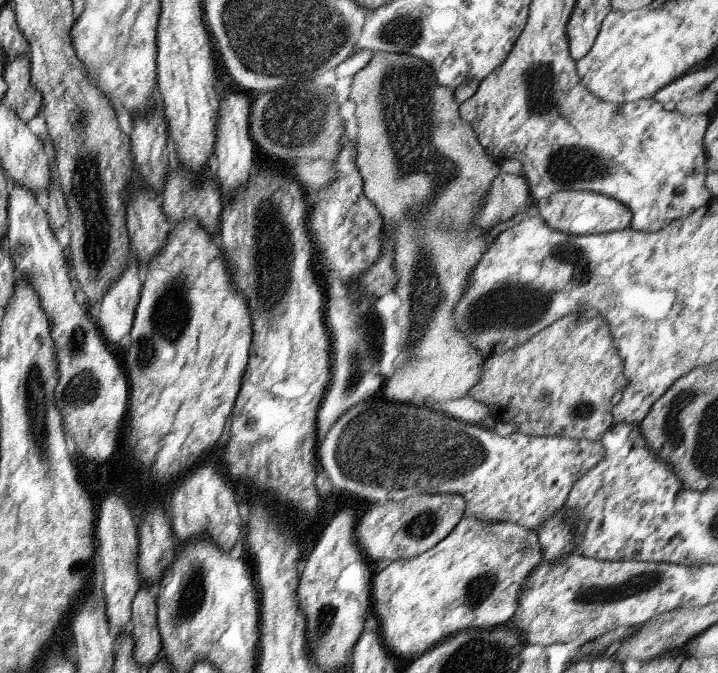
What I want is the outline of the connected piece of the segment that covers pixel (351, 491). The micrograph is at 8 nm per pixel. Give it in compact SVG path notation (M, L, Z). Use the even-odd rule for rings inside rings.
M382 388L373 397L373 400L365 400L361 404L355 404L349 412L345 412L332 426L329 428L324 442L319 450L320 464L322 470L327 475L327 479L331 482L331 485L339 492L345 492L353 498L359 498L359 500L365 500L369 504L380 503L386 501L401 501L405 497L410 495L417 495L424 493L427 495L437 495L440 493L452 493L460 495L465 500L465 509L463 517L474 517L481 520L484 523L495 522L509 522L519 524L524 528L533 530L536 534L538 524L555 513L564 503L569 493L572 483L588 469L591 469L602 457L602 447L595 441L576 440L566 437L559 437L554 435L547 436L533 436L525 435L522 433L514 433L509 436L498 436L491 428L479 425L469 425L462 421L445 416L439 412L436 408L433 410L427 410L425 405L420 406L415 410L414 405L403 405L398 403L387 404L382 396Z

